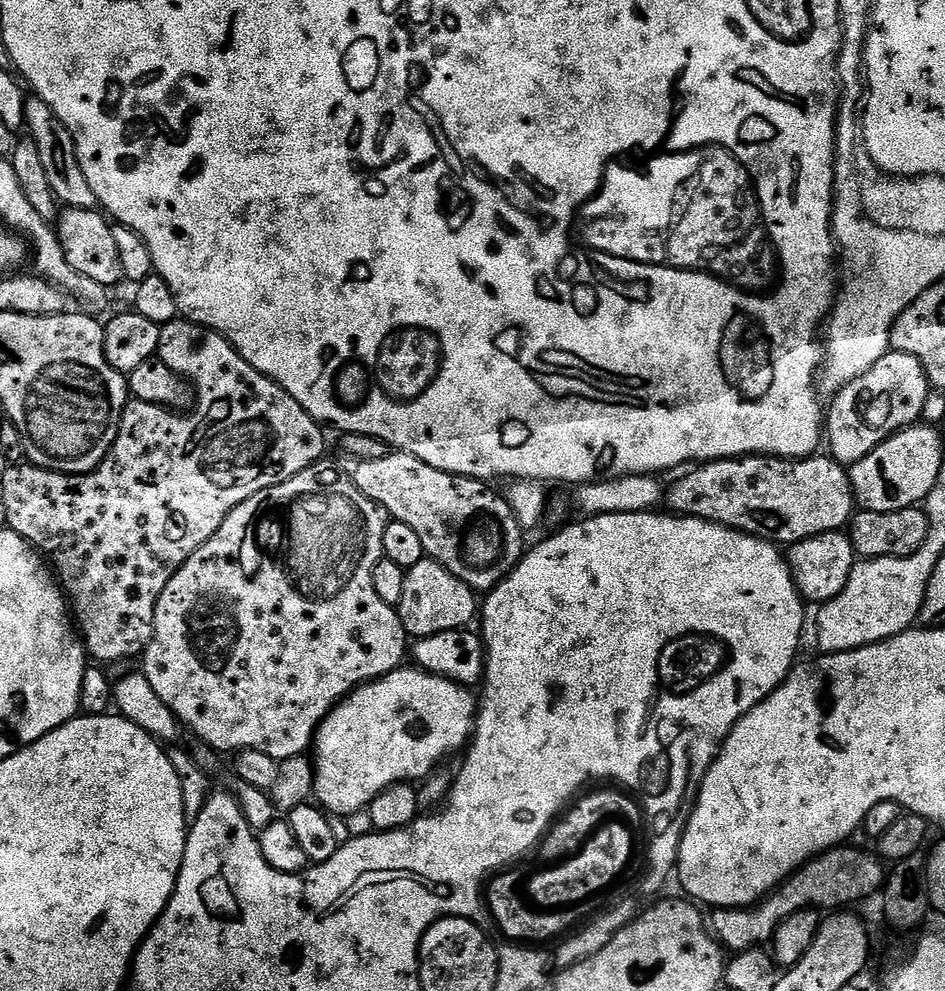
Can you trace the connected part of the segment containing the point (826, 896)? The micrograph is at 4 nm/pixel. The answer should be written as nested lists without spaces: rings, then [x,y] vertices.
[[[841,846],[832,848],[829,852],[824,852],[820,856],[815,856],[813,860],[804,864],[795,874],[788,877],[783,884],[774,892],[768,893],[759,904],[750,908],[722,908],[715,913],[716,928],[714,935],[721,945],[729,953],[741,954],[746,951],[755,949],[757,946],[764,946],[771,941],[772,935],[778,930],[786,918],[790,918],[799,912],[806,912],[812,909],[821,910],[820,908],[832,908],[828,910],[844,910],[847,904],[856,904],[859,900],[864,900],[867,896],[872,896],[881,891],[886,883],[886,868],[883,868],[874,857],[868,852],[859,852],[852,846]]]

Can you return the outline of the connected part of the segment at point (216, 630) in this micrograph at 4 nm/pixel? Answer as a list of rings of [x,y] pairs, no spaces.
[[[313,466],[305,472],[270,490],[254,494],[246,502],[238,505],[225,518],[222,526],[191,558],[176,571],[174,578],[162,590],[156,603],[154,630],[152,640],[142,657],[142,671],[145,678],[154,686],[154,694],[172,711],[173,717],[180,720],[207,747],[217,753],[261,752],[277,762],[283,762],[295,756],[304,756],[309,751],[310,741],[320,726],[320,722],[332,709],[344,699],[351,696],[361,685],[381,680],[405,663],[406,653],[410,648],[410,637],[404,631],[399,611],[391,604],[384,604],[374,590],[374,566],[384,559],[382,534],[385,517],[373,500],[367,500],[352,485],[347,476],[332,468]]]

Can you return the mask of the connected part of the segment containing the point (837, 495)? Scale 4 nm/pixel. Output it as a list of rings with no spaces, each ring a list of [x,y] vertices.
[[[820,455],[803,460],[785,460],[779,456],[741,456],[735,460],[709,460],[685,471],[685,476],[669,492],[667,489],[667,511],[678,516],[693,516],[709,520],[711,524],[736,528],[748,536],[759,536],[777,546],[791,546],[806,538],[839,532],[854,515],[852,484],[848,481],[845,465],[827,455]]]

